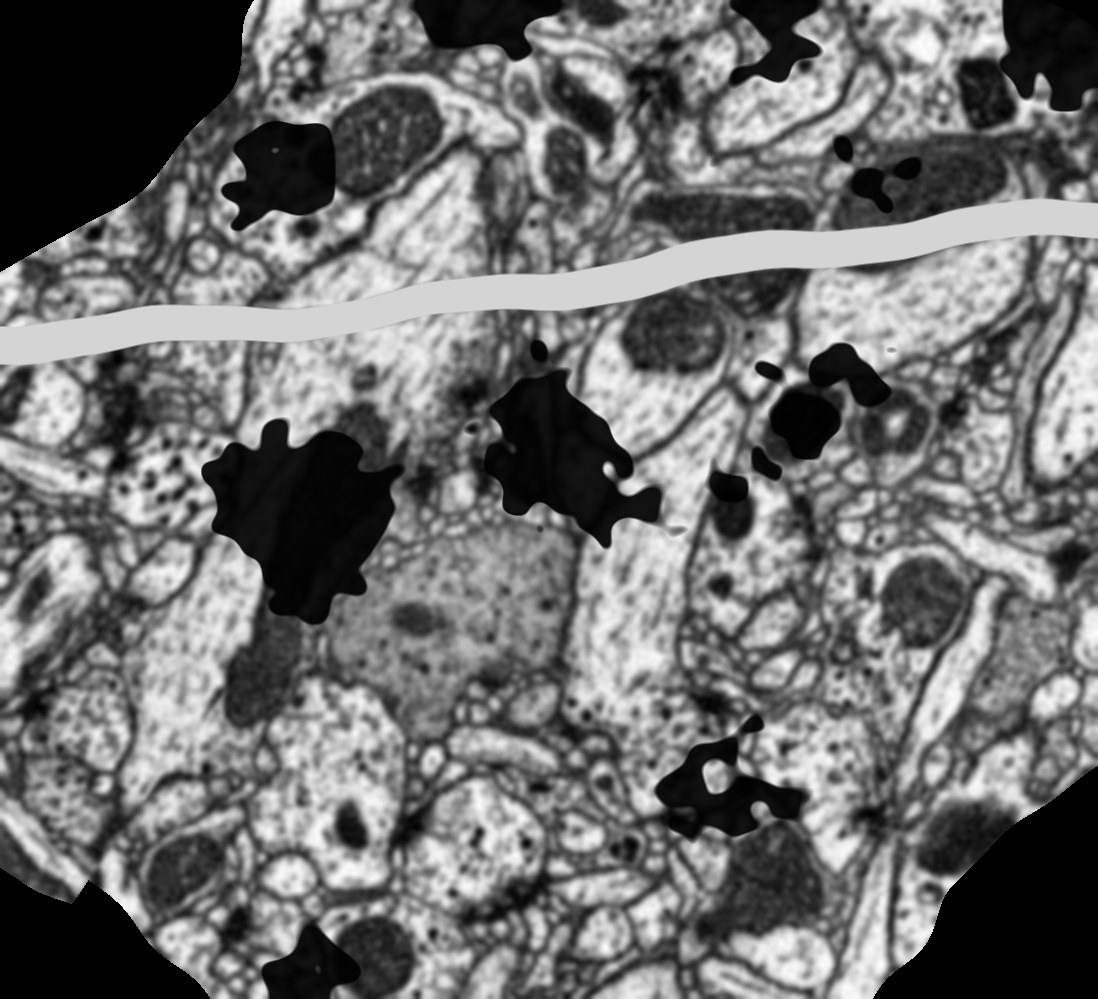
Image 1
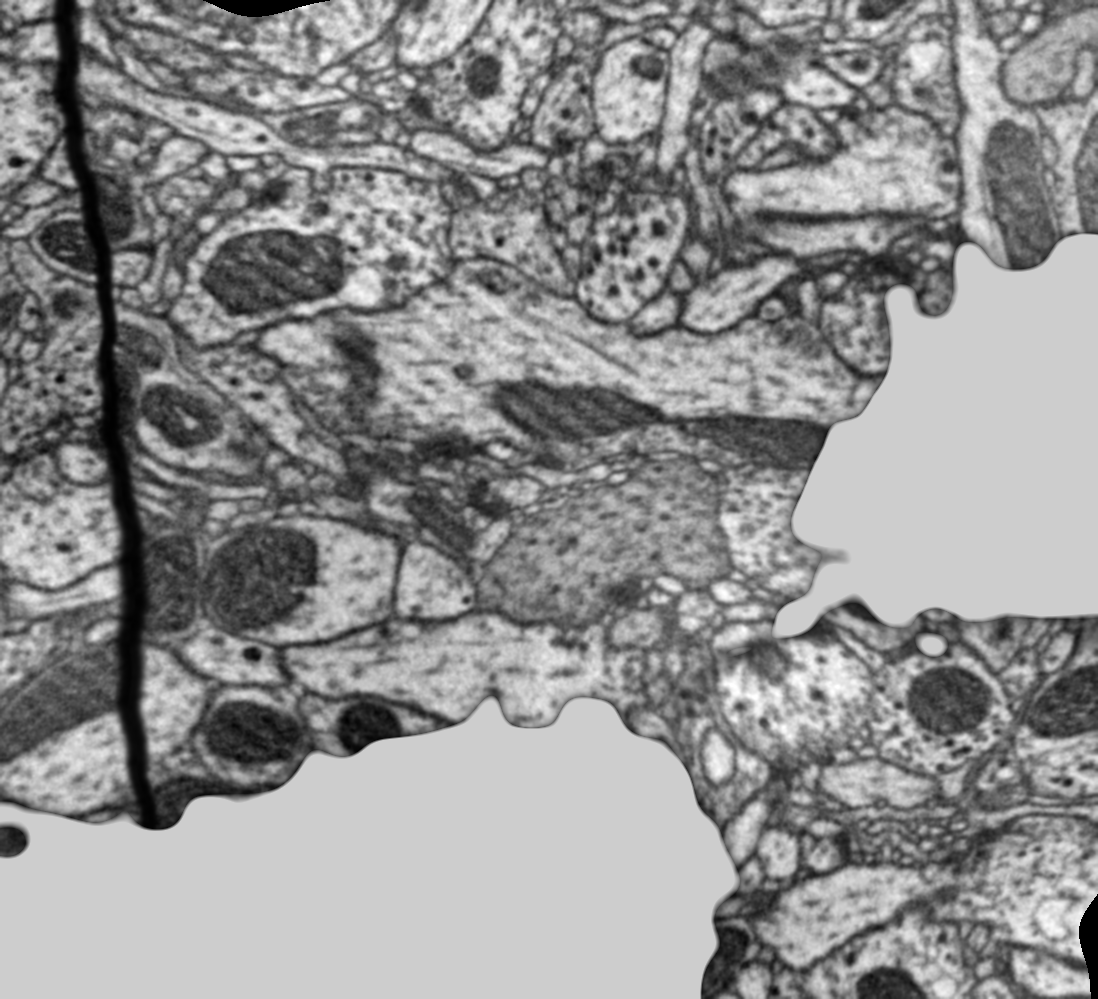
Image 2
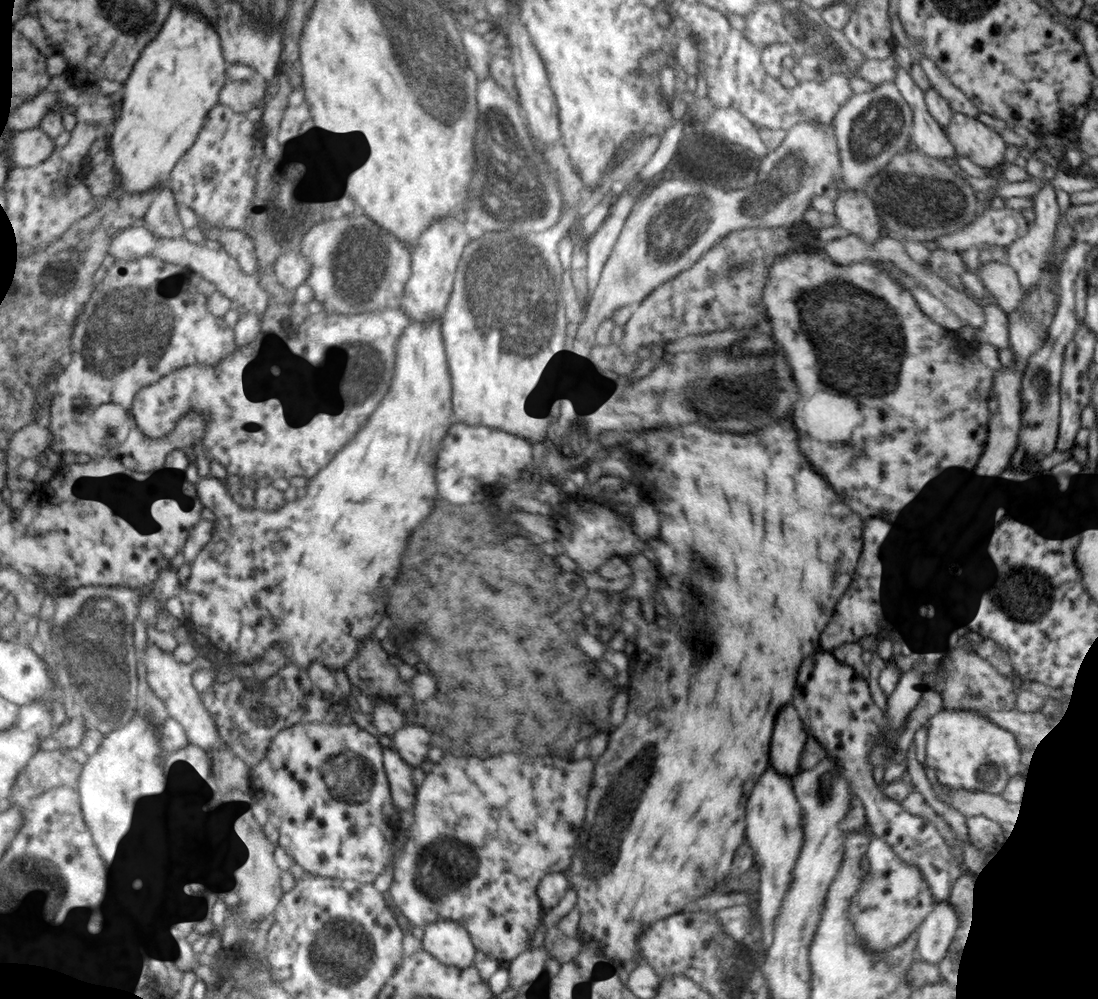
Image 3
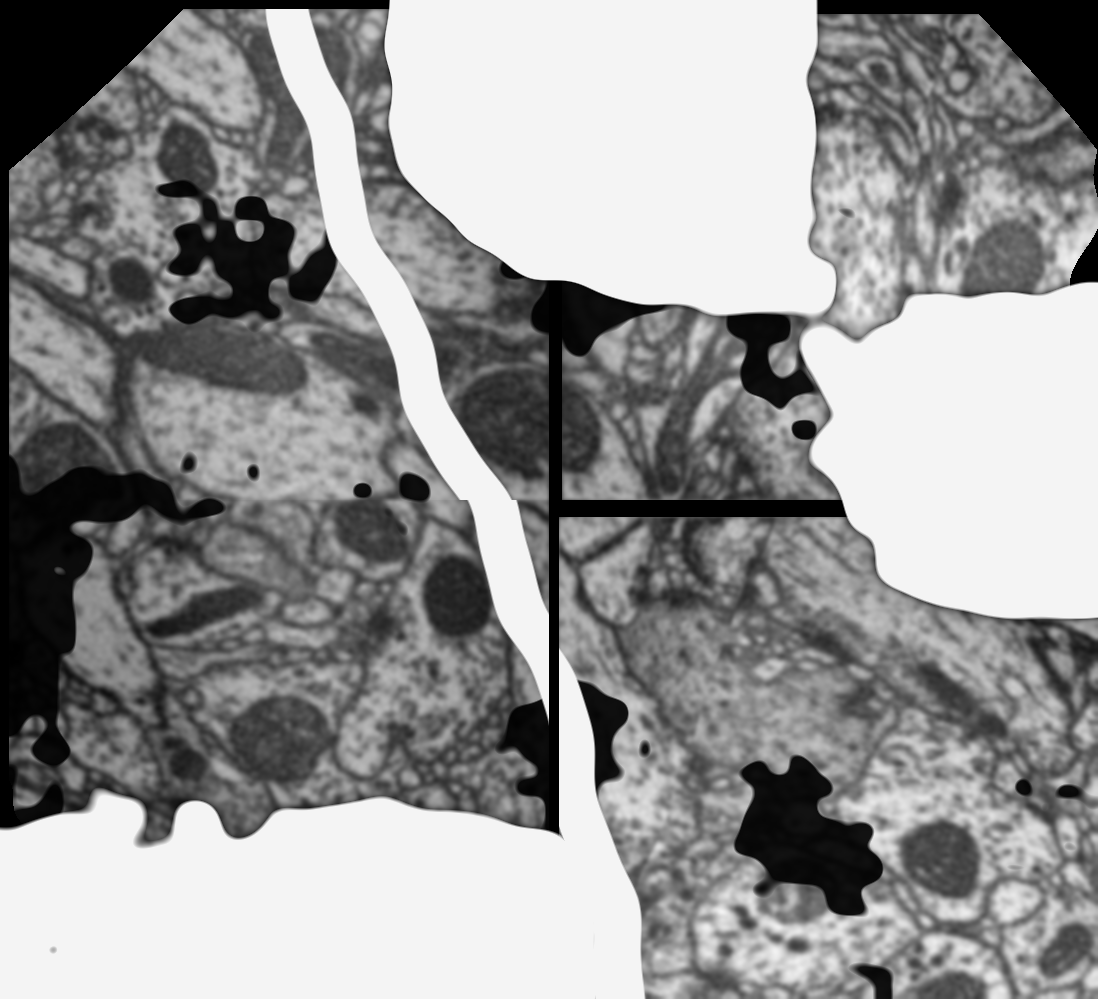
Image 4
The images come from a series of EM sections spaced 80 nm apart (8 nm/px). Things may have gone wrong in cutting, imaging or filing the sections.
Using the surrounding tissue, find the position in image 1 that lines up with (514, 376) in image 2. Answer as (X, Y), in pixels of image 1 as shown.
(333, 425)

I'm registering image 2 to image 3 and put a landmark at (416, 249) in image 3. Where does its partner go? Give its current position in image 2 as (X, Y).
(231, 676)

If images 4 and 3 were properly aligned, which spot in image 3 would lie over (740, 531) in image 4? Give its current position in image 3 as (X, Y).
(629, 534)

